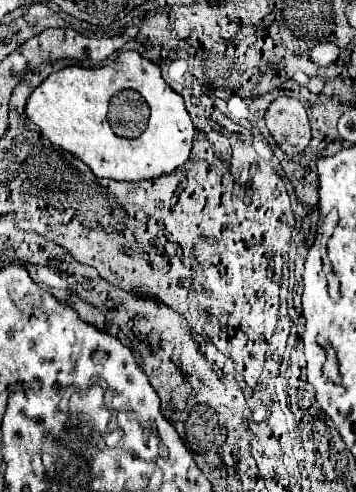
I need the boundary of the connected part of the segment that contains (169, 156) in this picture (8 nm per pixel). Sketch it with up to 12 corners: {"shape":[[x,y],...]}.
{"shape":[[157,63],[65,67],[25,115],[99,177],[189,159],[193,123]]}

